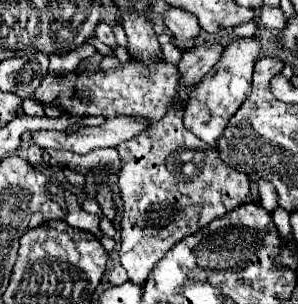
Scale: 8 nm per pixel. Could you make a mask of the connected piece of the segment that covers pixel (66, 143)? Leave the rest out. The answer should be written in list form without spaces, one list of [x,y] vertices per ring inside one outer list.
[[[116,116],[116,118],[110,118],[106,120],[102,126],[96,126],[96,128],[78,128],[74,132],[68,132],[68,130],[36,130],[32,132],[32,142],[42,148],[42,150],[70,150],[70,152],[76,152],[76,154],[88,154],[90,150],[94,148],[106,148],[106,146],[118,146],[120,142],[124,140],[130,140],[134,136],[138,136],[140,132],[144,132],[144,126],[146,126],[146,120],[132,120],[132,116]]]

